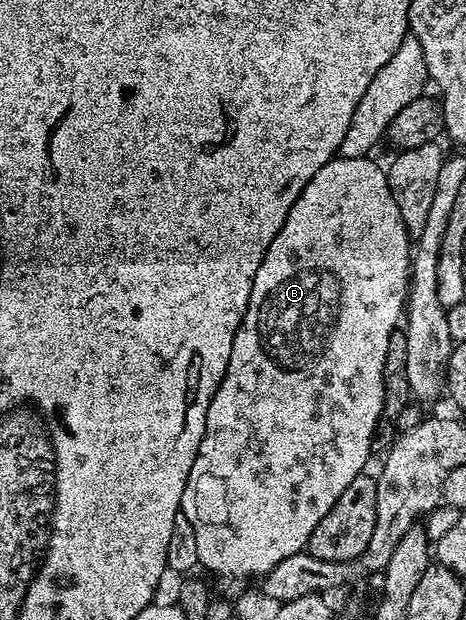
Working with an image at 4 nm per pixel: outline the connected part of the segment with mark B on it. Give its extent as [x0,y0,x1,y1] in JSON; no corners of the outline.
[180,172,414,579]

